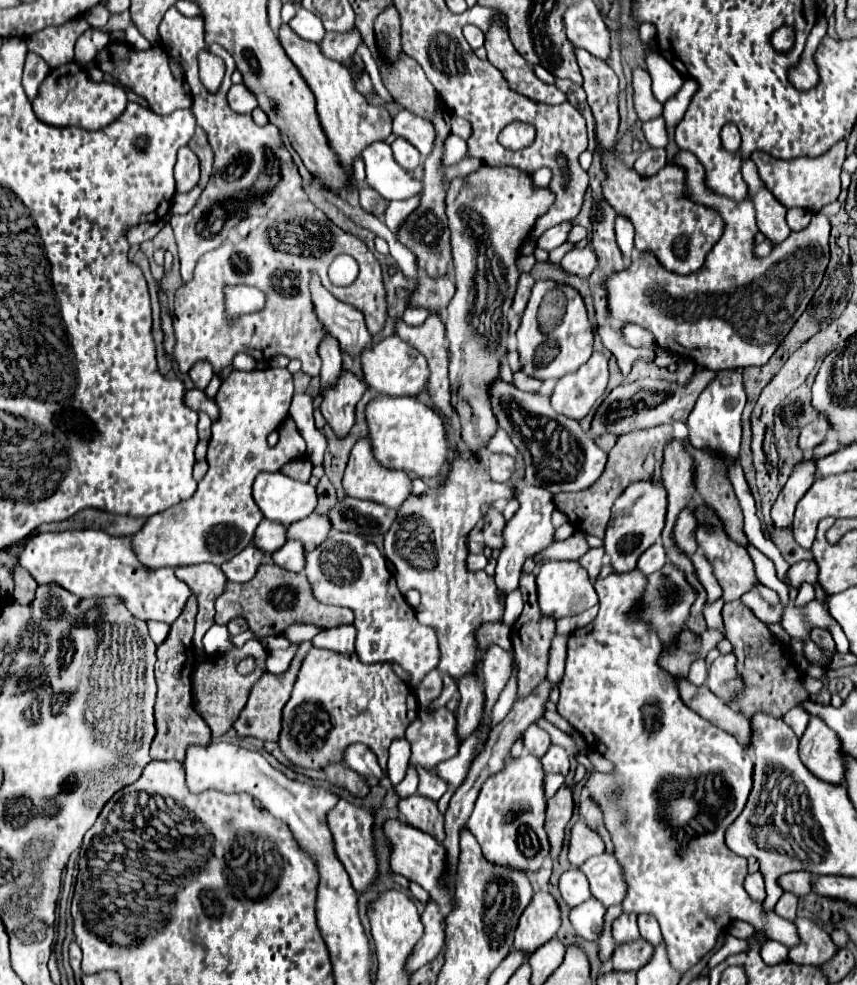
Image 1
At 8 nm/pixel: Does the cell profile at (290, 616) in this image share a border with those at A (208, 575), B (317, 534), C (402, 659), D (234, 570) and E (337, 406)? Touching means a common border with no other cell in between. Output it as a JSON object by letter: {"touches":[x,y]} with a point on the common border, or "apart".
{"A":{"touches":[215,601]},"B":"apart","C":{"touches":[327,604]},"D":{"touches":[249,579]},"E":"apart"}

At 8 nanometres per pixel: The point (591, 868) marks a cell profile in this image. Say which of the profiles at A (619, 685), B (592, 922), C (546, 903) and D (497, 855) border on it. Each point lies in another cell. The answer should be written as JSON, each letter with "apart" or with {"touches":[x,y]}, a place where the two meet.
{"A":{"touches":[622,875]},"B":{"touches":[599,902]},"C":"apart","D":"apart"}

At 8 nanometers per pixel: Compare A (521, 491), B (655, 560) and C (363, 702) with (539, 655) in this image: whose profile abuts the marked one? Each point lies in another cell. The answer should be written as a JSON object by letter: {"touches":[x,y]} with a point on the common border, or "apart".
{"A":{"touches":[518,581]},"B":"apart","C":"apart"}

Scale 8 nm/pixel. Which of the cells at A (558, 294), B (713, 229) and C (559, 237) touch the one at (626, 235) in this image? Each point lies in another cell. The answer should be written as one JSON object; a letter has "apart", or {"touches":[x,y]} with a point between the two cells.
{"A":"apart","B":{"touches":[633,228]},"C":"apart"}

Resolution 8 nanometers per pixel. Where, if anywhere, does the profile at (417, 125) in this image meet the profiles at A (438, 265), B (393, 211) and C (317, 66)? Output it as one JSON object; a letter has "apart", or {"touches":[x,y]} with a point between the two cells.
{"A":{"touches":[434,140]},"B":"apart","C":{"touches":[391,124]}}

